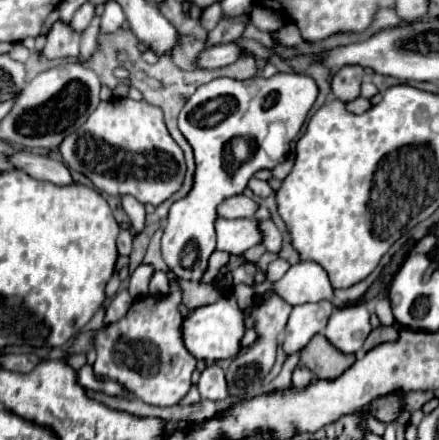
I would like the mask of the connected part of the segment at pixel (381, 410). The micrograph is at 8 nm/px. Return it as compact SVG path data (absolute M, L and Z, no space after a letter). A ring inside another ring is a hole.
M393 393L389 397L377 399L377 401L373 401L371 409L373 409L373 413L377 413L375 417L379 421L391 421L401 413L401 397L397 393Z

